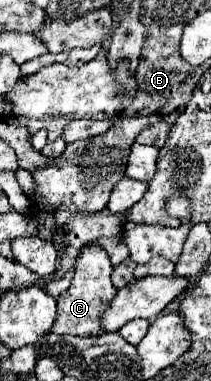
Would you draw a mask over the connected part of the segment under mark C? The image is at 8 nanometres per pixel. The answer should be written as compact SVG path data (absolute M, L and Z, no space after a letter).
M88 244L82 248L78 260L76 260L76 274L72 278L70 288L58 296L58 314L52 326L52 332L56 334L74 334L74 336L96 336L102 334L100 330L100 316L112 302L112 296L116 296L116 286L110 280L112 264L108 254L96 246Z

